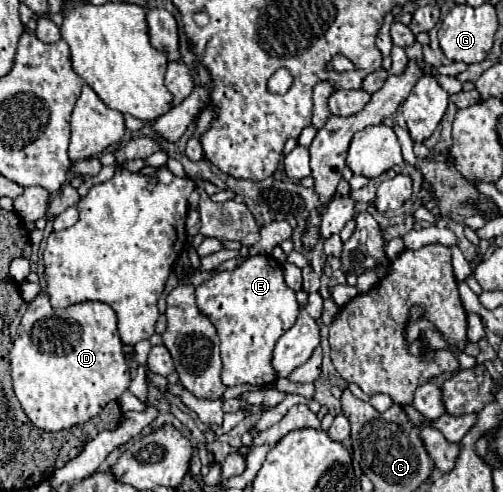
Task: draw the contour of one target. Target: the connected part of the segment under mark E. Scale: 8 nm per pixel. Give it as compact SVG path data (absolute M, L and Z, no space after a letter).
M255 255L233 271L215 271L209 281L195 289L195 299L199 311L209 317L221 339L223 385L261 387L275 383L277 371L271 365L273 345L281 333L293 327L293 321L297 321L299 315L295 291L287 287L281 263L271 255Z

